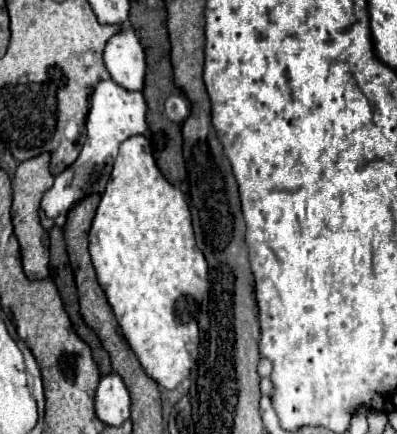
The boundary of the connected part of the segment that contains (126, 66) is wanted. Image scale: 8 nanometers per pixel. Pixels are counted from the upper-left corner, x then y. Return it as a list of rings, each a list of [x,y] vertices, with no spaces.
[[[124,27],[110,37],[104,49],[104,63],[120,87],[130,91],[144,87],[144,47],[132,27]]]

